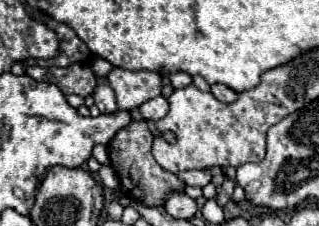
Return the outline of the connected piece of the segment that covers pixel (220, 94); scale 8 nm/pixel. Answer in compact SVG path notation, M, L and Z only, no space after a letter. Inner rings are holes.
M213 84L213 86L211 86L211 94L213 94L217 100L221 100L221 102L235 102L235 100L237 100L237 92L231 90L231 88L225 86L225 84Z

